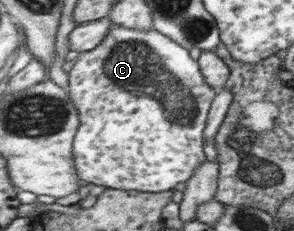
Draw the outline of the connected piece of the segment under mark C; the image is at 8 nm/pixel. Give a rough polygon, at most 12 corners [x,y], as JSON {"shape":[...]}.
{"shape":[[111,25],[79,52],[75,171],[173,189],[216,92],[188,49]]}

